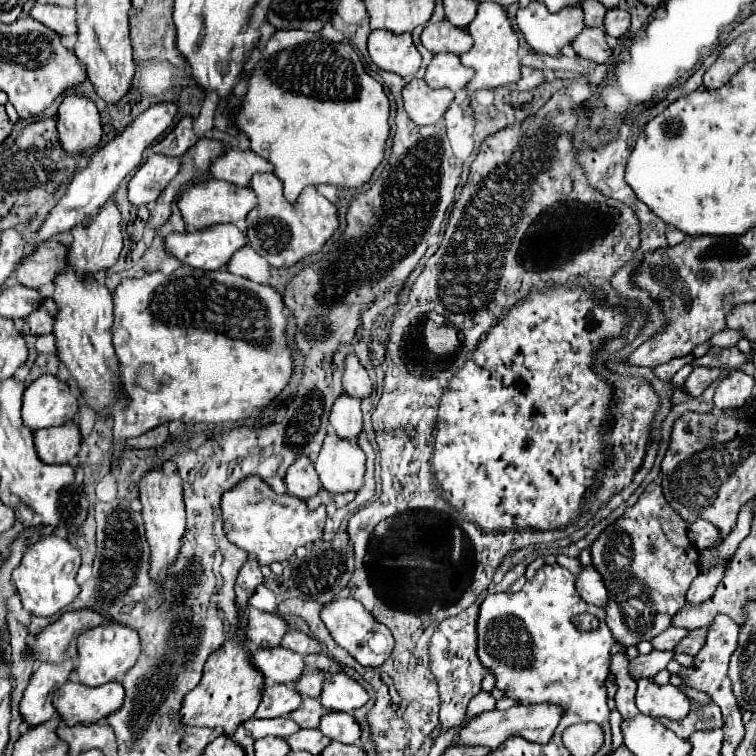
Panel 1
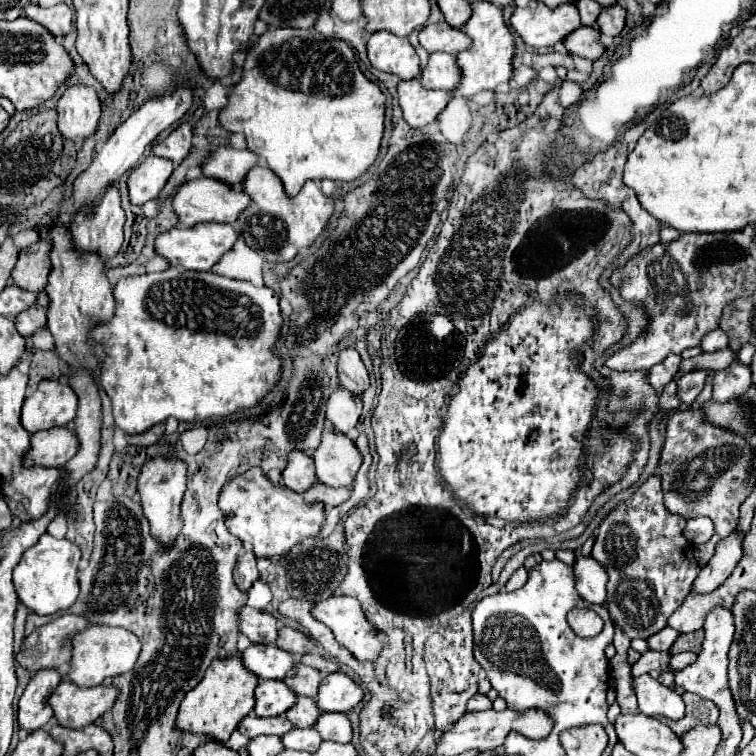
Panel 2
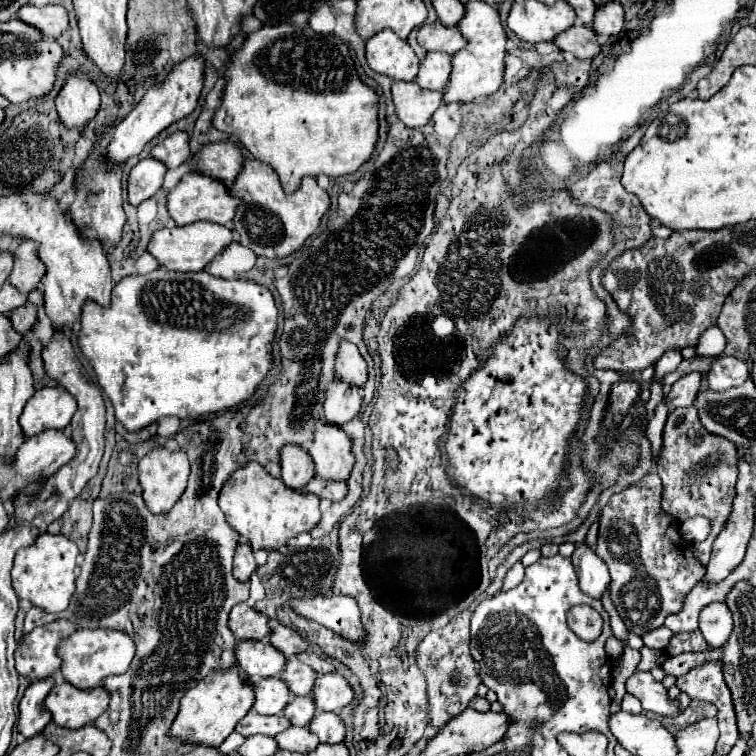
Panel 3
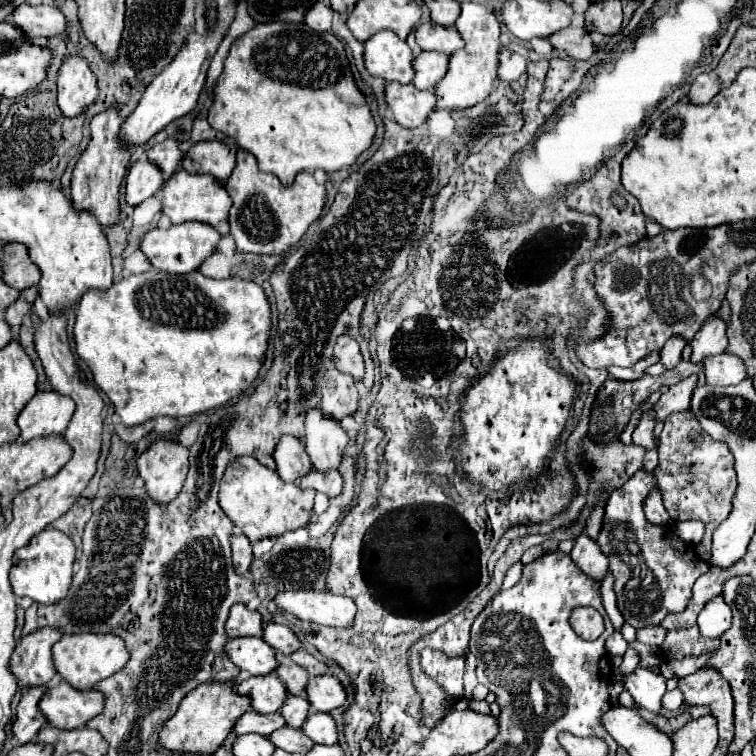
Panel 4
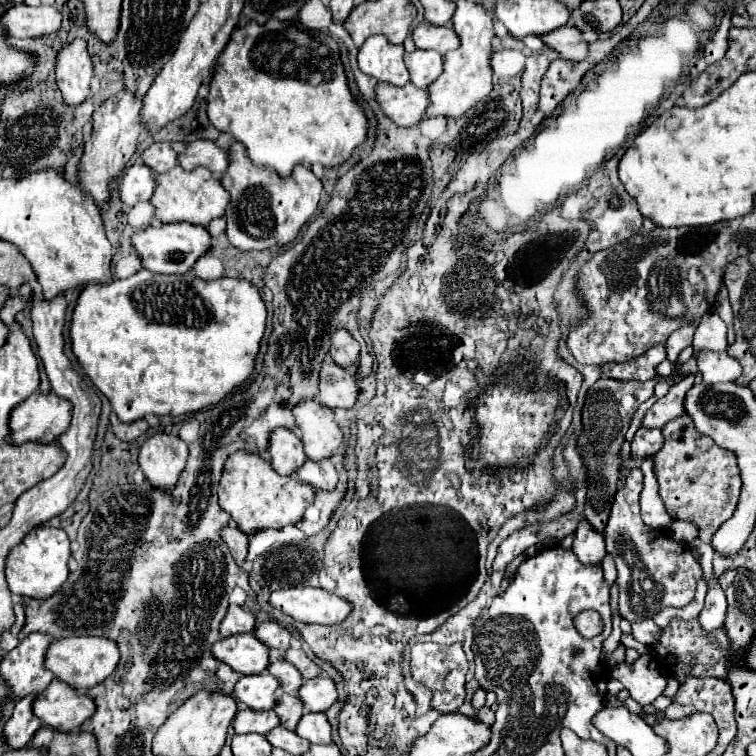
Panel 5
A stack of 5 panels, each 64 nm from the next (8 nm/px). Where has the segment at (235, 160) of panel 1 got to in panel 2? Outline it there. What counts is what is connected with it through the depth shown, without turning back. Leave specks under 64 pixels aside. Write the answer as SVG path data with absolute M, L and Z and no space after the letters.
M218 146L212 150L212 154L200 168L204 176L238 186L244 180L244 174L248 174L248 170L256 164L258 164L256 154L252 154L246 148L236 150L232 146Z

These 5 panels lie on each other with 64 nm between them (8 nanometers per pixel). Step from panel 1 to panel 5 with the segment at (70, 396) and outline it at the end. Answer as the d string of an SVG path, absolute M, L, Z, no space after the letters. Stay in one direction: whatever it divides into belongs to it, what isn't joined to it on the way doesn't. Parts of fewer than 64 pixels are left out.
M32 394L20 402L8 418L10 444L40 442L50 444L68 428L72 406L56 398L56 394Z

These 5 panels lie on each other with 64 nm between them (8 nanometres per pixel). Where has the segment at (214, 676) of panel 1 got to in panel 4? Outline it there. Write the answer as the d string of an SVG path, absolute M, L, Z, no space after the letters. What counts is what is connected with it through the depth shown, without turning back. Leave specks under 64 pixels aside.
M206 682L204 686L192 690L192 694L180 702L178 712L160 728L158 746L178 754L214 754L234 728L236 720L250 708L248 698L238 696L232 686L234 684Z

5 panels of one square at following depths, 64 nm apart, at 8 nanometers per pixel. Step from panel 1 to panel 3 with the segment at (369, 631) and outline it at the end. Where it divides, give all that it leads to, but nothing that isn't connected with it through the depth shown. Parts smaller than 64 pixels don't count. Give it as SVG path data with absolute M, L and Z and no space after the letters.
M312 596L290 598L288 606L300 616L314 620L352 642L364 642L364 626L360 624L360 610L350 596Z

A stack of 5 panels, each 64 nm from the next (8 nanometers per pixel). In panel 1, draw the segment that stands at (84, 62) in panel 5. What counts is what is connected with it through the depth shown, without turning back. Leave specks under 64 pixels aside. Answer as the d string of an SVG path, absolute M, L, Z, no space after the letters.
M78 92L68 94L58 108L58 132L66 152L82 154L90 146L100 144L102 126L96 104Z

